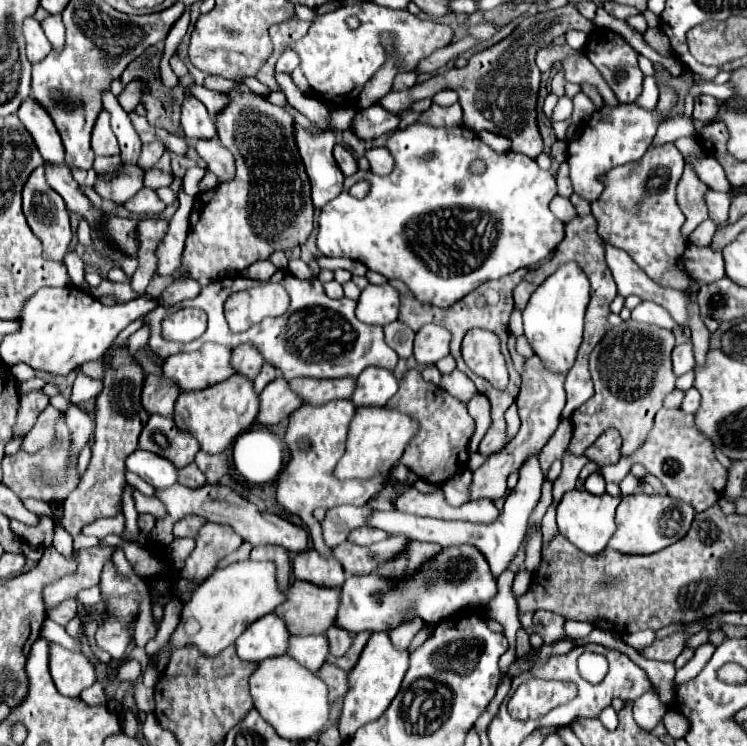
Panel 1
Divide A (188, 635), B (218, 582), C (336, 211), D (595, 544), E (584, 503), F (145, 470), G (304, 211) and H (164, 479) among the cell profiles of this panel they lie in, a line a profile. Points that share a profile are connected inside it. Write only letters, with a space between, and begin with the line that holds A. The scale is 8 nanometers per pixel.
A B
C
D E
F H
G

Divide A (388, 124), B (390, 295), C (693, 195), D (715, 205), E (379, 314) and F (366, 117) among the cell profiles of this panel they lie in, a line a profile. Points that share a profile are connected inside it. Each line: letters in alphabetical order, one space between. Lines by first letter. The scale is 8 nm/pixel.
A F
B E
C
D

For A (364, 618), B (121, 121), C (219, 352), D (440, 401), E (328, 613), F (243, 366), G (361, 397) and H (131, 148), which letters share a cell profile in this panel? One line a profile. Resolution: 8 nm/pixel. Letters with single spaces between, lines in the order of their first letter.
A
B H
C
D
E
F
G

